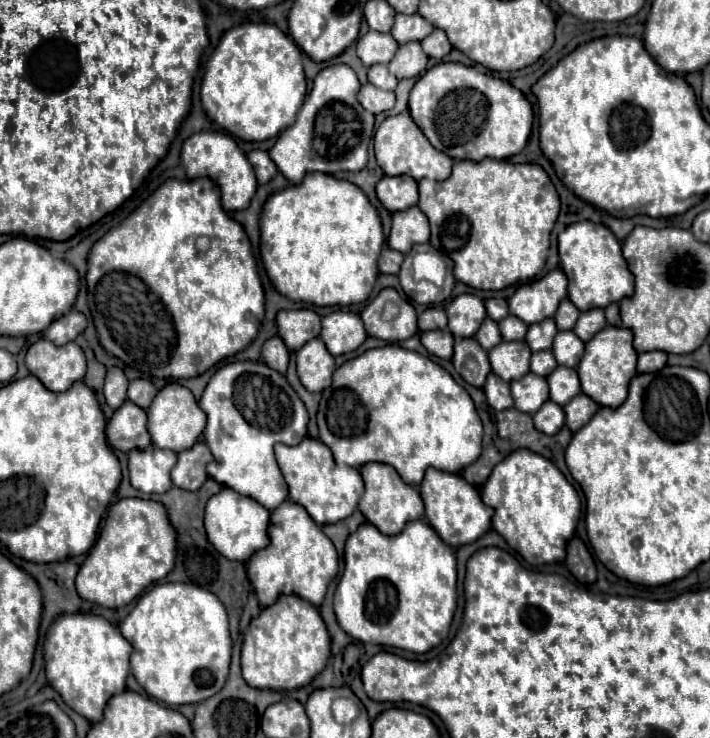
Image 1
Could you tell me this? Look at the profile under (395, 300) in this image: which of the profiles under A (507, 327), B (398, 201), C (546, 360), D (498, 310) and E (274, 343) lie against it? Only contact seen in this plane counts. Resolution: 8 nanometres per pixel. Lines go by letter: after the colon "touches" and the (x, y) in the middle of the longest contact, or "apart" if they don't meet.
A: apart
B: apart
C: apart
D: apart
E: apart

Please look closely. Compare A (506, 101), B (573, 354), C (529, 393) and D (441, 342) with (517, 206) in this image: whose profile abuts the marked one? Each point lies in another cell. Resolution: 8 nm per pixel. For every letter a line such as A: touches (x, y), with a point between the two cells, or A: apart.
A: touches (481, 158)
B: apart
C: apart
D: apart

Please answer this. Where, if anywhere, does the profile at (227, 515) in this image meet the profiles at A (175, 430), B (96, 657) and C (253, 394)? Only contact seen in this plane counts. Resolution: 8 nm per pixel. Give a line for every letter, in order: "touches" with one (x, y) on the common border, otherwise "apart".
A: apart
B: apart
C: touches (247, 496)

